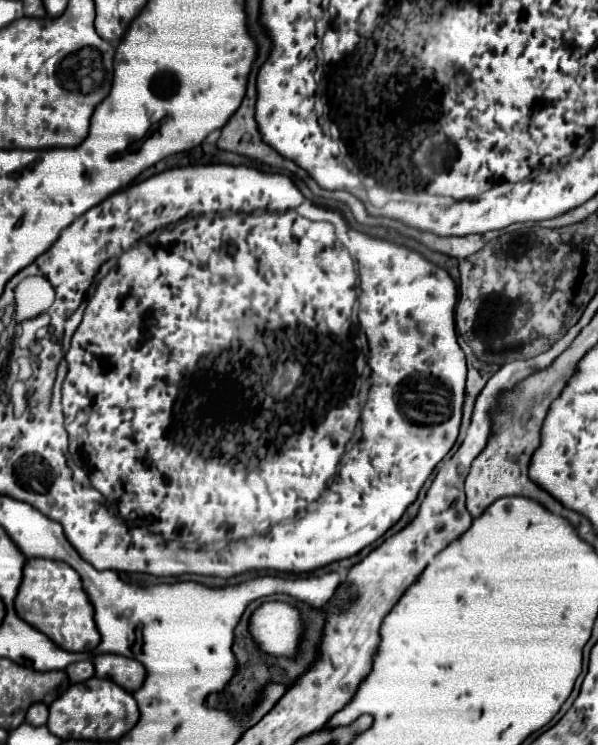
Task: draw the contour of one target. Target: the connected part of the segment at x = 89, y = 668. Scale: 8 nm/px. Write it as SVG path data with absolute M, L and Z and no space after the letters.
M76 661L76 663L66 667L66 673L68 673L72 683L86 681L86 679L90 679L94 675L94 663L92 661Z

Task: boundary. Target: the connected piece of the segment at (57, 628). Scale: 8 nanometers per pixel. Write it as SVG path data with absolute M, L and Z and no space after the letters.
M38 557L28 559L24 565L22 585L18 587L18 595L14 599L14 607L24 621L46 633L62 649L90 651L100 643L100 635L94 623L94 609L86 599L78 573L68 563Z

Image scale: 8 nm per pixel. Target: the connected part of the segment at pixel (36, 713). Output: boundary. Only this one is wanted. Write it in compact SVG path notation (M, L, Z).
M46 703L30 705L30 709L26 713L26 721L30 721L30 725L44 725L46 719L48 719L48 705Z

